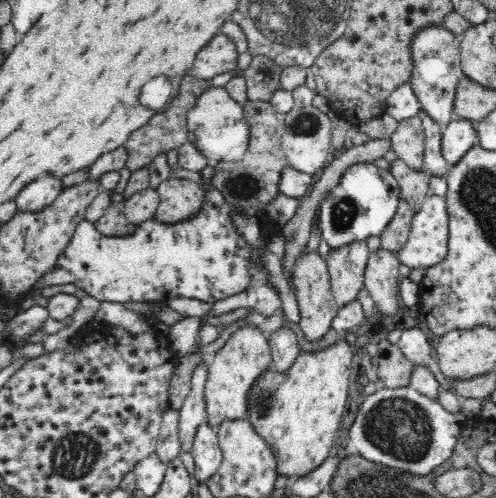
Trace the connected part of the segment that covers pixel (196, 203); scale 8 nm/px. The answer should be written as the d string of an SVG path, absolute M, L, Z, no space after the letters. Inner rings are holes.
M173 175L159 184L157 192L159 205L154 218L165 225L189 219L205 200L205 190L199 184Z

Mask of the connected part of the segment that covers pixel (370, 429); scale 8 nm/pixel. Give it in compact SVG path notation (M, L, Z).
M380 385L380 388L366 396L362 402L349 429L350 441L346 450L348 453L357 453L366 460L375 461L402 472L409 472L416 476L428 476L432 470L448 461L456 442L460 439L460 430L466 424L467 419L462 411L450 413L438 401L420 394L410 386L388 388Z

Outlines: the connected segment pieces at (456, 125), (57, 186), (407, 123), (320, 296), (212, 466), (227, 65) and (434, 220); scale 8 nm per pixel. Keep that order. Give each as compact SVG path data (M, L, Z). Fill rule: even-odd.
M456 117L448 125L443 125L442 130L441 151L451 168L474 146L477 133L473 122Z
M44 172L42 176L35 178L28 188L24 188L18 198L16 206L19 212L38 212L45 206L54 203L64 190L60 177L50 172Z
M418 116L400 121L390 140L398 159L416 171L423 169L425 135Z
M318 251L302 252L293 266L292 275L296 286L295 297L299 308L300 328L310 342L316 342L331 329L332 320L336 318L340 307L332 294L326 259L321 257Z
M208 422L200 424L190 450L194 462L193 478L200 482L206 482L210 476L214 476L222 464L222 451L219 447L216 429Z
M224 34L214 36L214 40L202 48L198 60L194 60L192 76L202 82L208 82L218 74L238 73L239 53L234 41Z
M429 195L423 201L411 222L410 234L402 250L398 252L400 264L405 264L412 269L430 268L442 262L448 254L448 210L446 198L442 196Z

